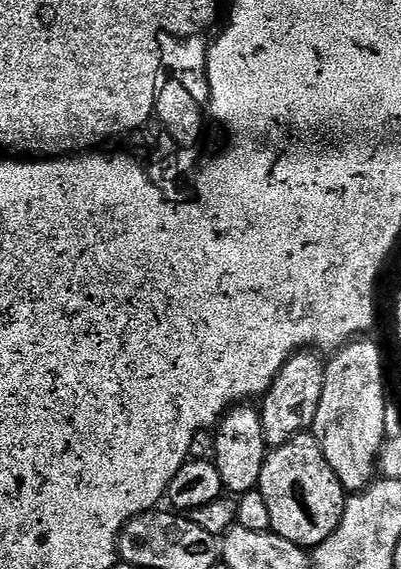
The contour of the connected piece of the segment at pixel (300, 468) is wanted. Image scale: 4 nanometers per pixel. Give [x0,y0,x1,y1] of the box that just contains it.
[257,432,347,548]

